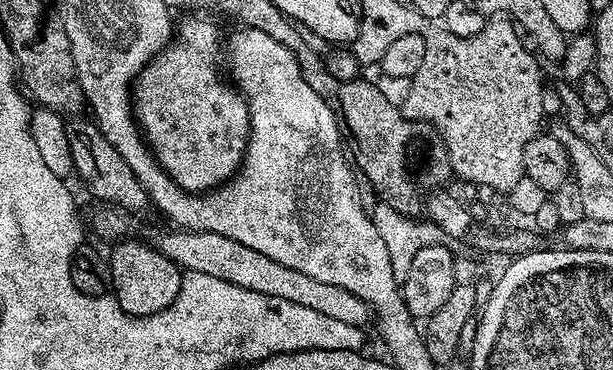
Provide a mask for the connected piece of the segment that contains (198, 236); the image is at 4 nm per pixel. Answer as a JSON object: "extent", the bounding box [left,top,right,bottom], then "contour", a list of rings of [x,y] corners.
{"extent":[151,230,371,329],"contour":[[[168,230],[151,239],[152,246],[185,271],[207,273],[211,277],[219,277],[219,281],[231,281],[231,285],[239,285],[239,289],[251,289],[251,293],[283,297],[283,301],[307,305],[307,309],[316,309],[318,313],[334,321],[343,321],[355,329],[365,329],[369,319],[371,323],[369,304],[353,293],[347,293],[347,289],[339,289],[339,285],[326,285],[323,281],[315,281],[315,277],[307,277],[307,273],[299,273],[299,269],[287,269],[287,265],[279,265],[279,261],[271,261],[271,257],[263,257],[263,253],[255,253],[255,249],[247,249],[247,245],[239,245],[239,241],[231,241],[231,237],[223,237],[219,233]]]}

